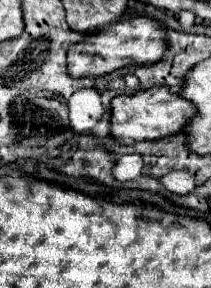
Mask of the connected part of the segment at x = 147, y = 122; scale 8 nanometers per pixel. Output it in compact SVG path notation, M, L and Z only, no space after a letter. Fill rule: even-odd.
M151 87L147 91L123 93L111 101L111 135L123 143L133 145L137 141L155 141L175 135L185 129L187 121L193 117L195 109L179 95L173 95L167 87Z

